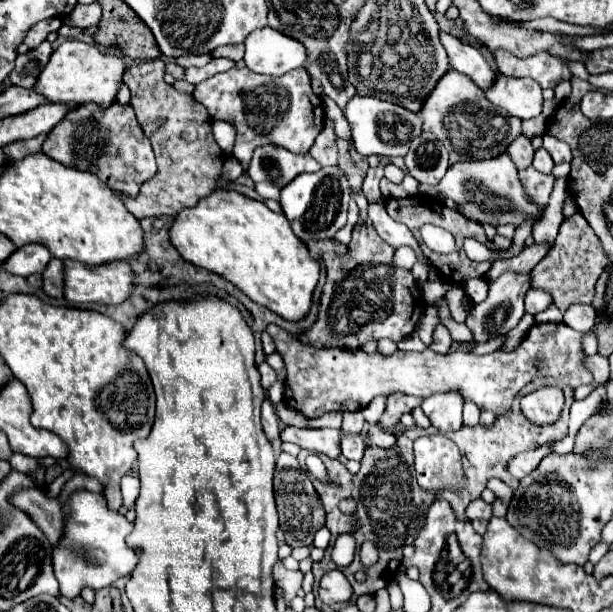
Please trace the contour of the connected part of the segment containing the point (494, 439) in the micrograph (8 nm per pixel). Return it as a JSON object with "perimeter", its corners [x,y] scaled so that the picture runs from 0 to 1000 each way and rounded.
{"perimeter":[[[840,652],[840,655],[837,655],[837,672],[834,672],[834,678],[811,681],[801,698],[788,698],[788,694],[762,698],[762,694],[755,694],[749,704],[732,708],[732,717],[739,717],[739,721],[746,724],[746,730],[749,730],[749,737],[752,737],[752,743],[755,743],[755,763],[759,763],[759,773],[762,773],[762,792],[759,792],[759,799],[755,799],[752,806],[736,806],[736,802],[723,806],[723,809],[732,809],[732,812],[726,812],[726,815],[736,822],[736,832],[739,832],[742,845],[746,845],[749,851],[762,851],[762,842],[759,842],[762,825],[765,825],[772,815],[781,815],[781,812],[785,812],[785,806],[788,806],[788,799],[791,799],[791,792],[794,792],[794,786],[798,786],[801,779],[811,779],[811,783],[824,786],[834,799],[843,799],[847,789],[843,789],[840,779],[830,776],[830,770],[827,770],[827,753],[830,753],[837,743],[850,740],[850,737],[876,734],[876,730],[886,727],[889,721],[902,721],[902,717],[909,721],[909,717],[915,717],[918,711],[925,711],[925,704],[922,704],[922,698],[918,698],[918,688],[925,688],[925,675],[918,675],[909,691],[896,694],[896,701],[886,704],[886,694],[873,694],[873,691],[866,691],[866,688],[853,678],[853,672],[850,672],[850,665],[847,665],[847,652]]]}

